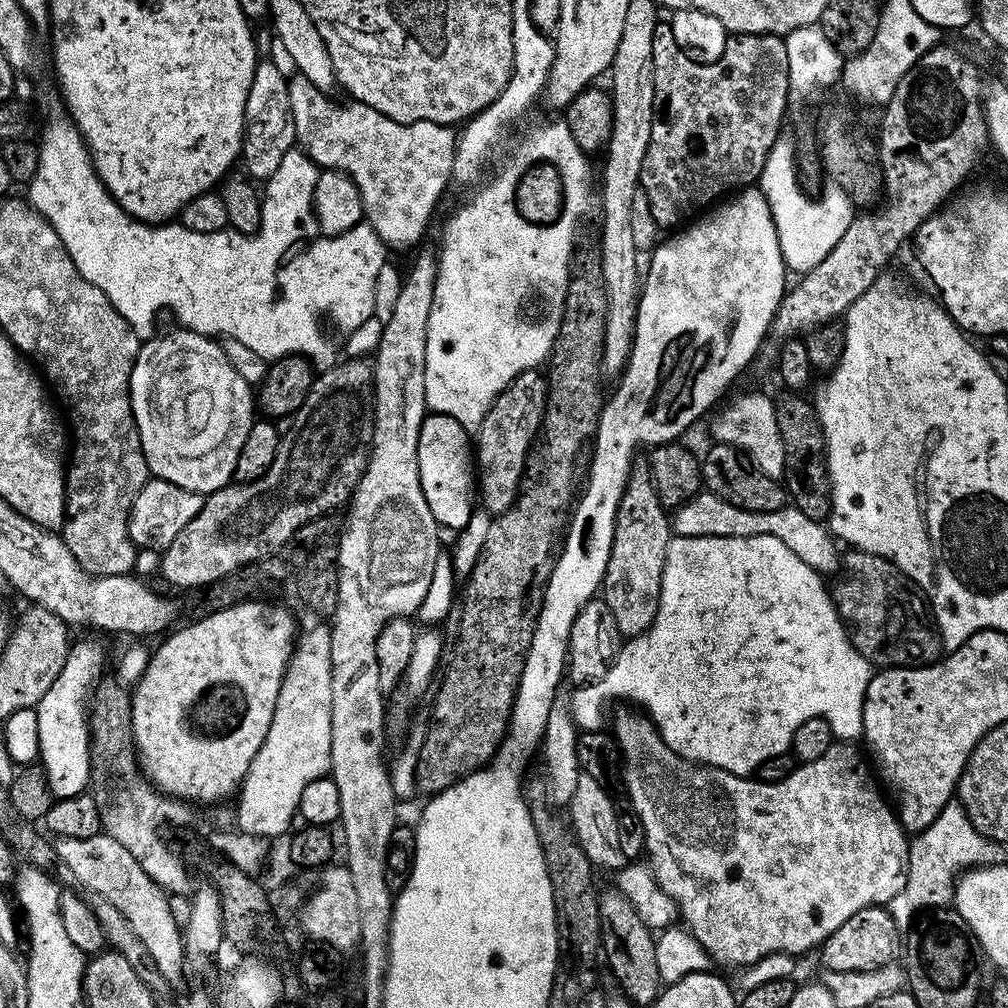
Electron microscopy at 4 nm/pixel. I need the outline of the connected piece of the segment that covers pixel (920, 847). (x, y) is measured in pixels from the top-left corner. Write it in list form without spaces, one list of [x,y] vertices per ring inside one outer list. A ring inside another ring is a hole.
[[[960,803],[947,804],[938,814],[938,818],[934,818],[934,822],[930,822],[930,826],[926,826],[926,830],[915,833],[911,837],[906,884],[886,905],[897,927],[904,928],[906,925],[906,927],[909,927],[913,923],[915,916],[923,910],[949,907],[955,899],[955,882],[958,875],[965,870],[997,863],[1001,859],[1000,852],[1002,852],[1001,845],[993,844],[992,841],[987,840],[972,825],[966,810]]]

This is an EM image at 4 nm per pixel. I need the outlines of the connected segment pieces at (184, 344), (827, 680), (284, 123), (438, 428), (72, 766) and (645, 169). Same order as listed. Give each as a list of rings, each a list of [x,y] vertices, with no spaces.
[[[176,326],[173,329],[165,336],[156,334],[141,343],[130,374],[130,402],[142,453],[149,473],[155,479],[201,494],[217,492],[233,483],[236,475],[238,454],[242,454],[242,442],[246,442],[254,419],[254,388],[238,370],[234,370],[234,366],[230,366],[223,343],[189,328]]]
[[[673,535],[672,541],[668,543],[666,550],[666,566],[662,570],[662,594],[658,602],[658,614],[654,618],[654,622],[648,631],[640,636],[633,636],[625,639],[623,643],[617,647],[616,657],[612,659],[610,670],[606,670],[606,674],[601,680],[597,680],[594,684],[585,684],[577,687],[576,704],[574,700],[574,715],[577,725],[585,732],[599,732],[605,727],[604,724],[604,698],[612,700],[624,700],[620,702],[627,702],[632,706],[639,706],[646,713],[652,725],[660,731],[660,737],[666,742],[666,746],[670,746],[670,750],[674,750],[682,758],[693,760],[696,764],[709,764],[711,768],[721,768],[735,776],[751,777],[762,766],[762,762],[766,762],[775,756],[783,756],[792,747],[792,739],[794,738],[794,730],[798,730],[798,726],[802,726],[802,722],[806,722],[809,718],[822,718],[830,726],[833,737],[839,738],[844,742],[856,742],[864,735],[864,727],[862,726],[862,710],[864,709],[864,699],[866,698],[866,686],[872,681],[874,672],[870,667],[868,660],[862,653],[857,650],[852,644],[852,640],[848,637],[848,630],[844,626],[844,621],[840,619],[836,603],[832,600],[832,594],[829,585],[824,585],[825,577],[819,572],[815,572],[810,566],[806,566],[806,562],[802,562],[802,558],[798,558],[798,554],[794,554],[782,542],[778,542],[778,538],[773,536],[755,536],[754,538],[714,538],[713,536],[678,536]]]
[[[270,60],[257,61],[254,79],[246,98],[244,145],[241,148],[245,173],[255,181],[267,181],[296,141],[293,110],[290,108],[289,77]]]
[[[441,412],[425,415],[422,426],[418,430],[418,478],[422,482],[422,494],[426,494],[426,506],[430,506],[430,514],[434,514],[436,523],[441,529],[459,530],[470,522],[474,511],[474,501],[478,496],[478,476],[474,471],[474,444],[470,433],[454,418]]]
[[[80,640],[77,644],[75,641],[68,649],[62,674],[54,678],[50,690],[42,694],[42,702],[38,702],[34,709],[38,726],[38,762],[44,767],[46,782],[56,800],[82,796],[89,791],[88,783],[94,768],[89,703],[105,672],[103,646],[96,640]]]
[[[660,22],[654,30],[652,61],[656,113],[650,130],[650,146],[646,146],[646,158],[642,158],[639,189],[649,199],[650,213],[656,225],[661,229],[675,229],[721,198],[759,181],[770,150],[781,139],[780,123],[785,122],[788,111],[786,46],[782,36],[737,32],[729,35],[720,60],[699,64],[680,49],[678,42],[674,42],[671,23]]]

